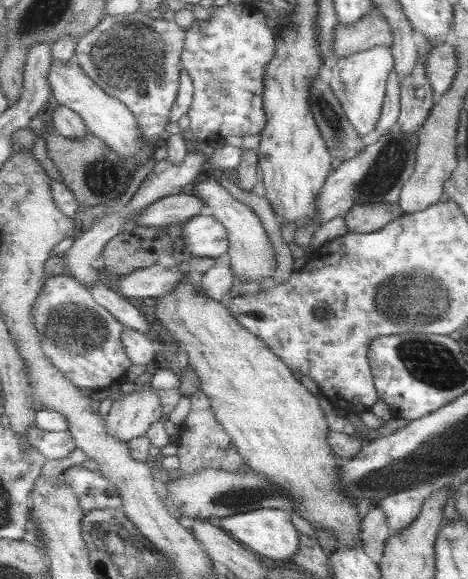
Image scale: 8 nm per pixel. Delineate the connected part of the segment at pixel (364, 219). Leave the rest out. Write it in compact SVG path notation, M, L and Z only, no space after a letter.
M377 202L377 204L357 204L353 206L345 220L347 234L369 234L381 230L391 220L403 216L405 212L397 204Z

